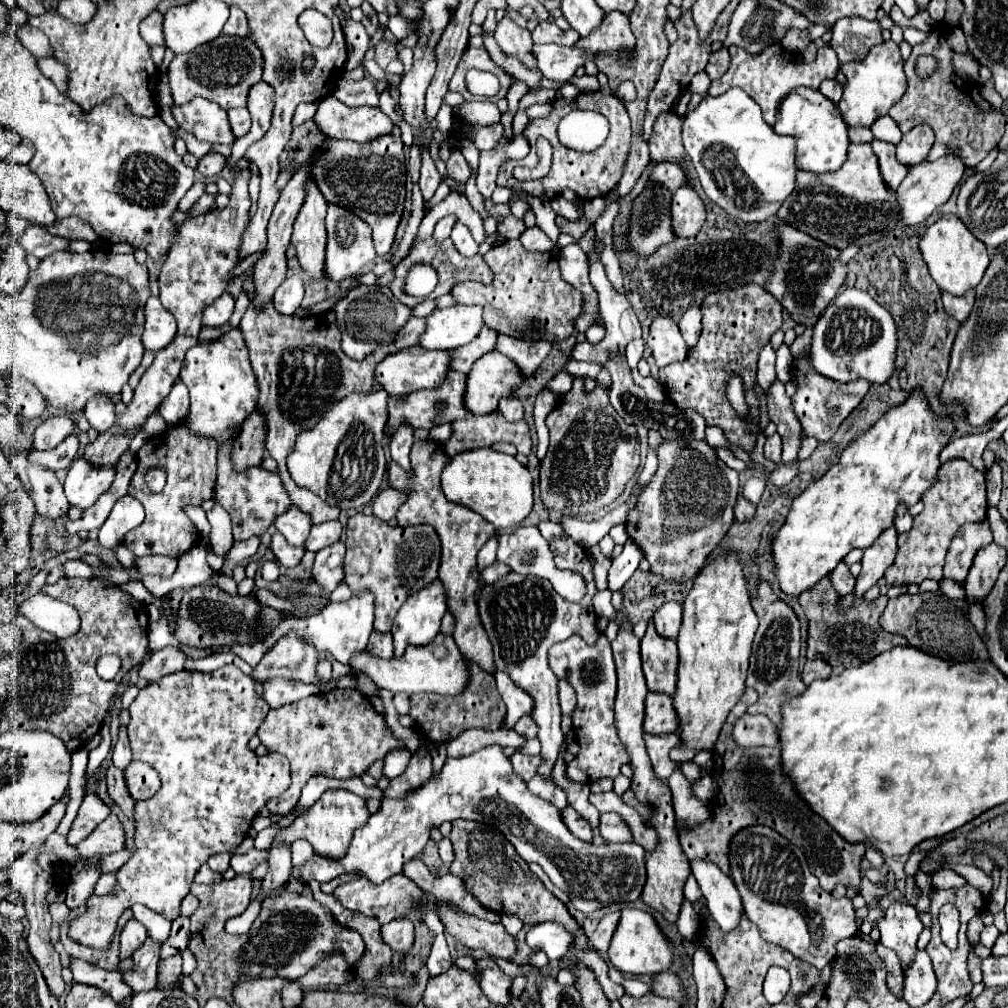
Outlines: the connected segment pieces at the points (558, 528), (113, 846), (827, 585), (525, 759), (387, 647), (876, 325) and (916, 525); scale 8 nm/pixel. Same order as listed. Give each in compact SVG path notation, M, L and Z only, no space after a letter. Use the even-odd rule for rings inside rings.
M543 521L543 523L539 523L539 531L541 531L541 535L543 535L547 541L553 541L555 537L561 537L561 535L567 537L563 525L557 523L557 521Z
M109 815L103 823L97 825L97 829L77 845L77 851L81 859L87 859L95 853L117 853L125 849L125 829L117 815Z
M823 577L811 589L803 591L799 595L799 601L805 607L807 617L809 617L809 635L817 635L817 645L815 645L817 653L819 655L823 653L823 657L833 667L857 667L857 665L861 665L865 661L871 661L873 657L877 657L879 653L883 653L883 651L887 651L887 649L891 649L895 645L905 645L907 643L907 639L903 635L887 633L879 625L879 617L881 617L881 613L885 611L885 605L887 605L885 595L881 595L873 603L865 603L863 599L859 599L859 603L855 603L855 607L851 611L839 613L837 611L839 595L833 589L831 581L827 577Z
M519 751L519 769L515 769L515 773L519 773L523 777L523 781L527 783L529 779L533 779L537 775L537 769L541 767L541 763L543 763L541 755L533 757L533 755L523 755Z
M373 631L369 637L369 645L367 651L377 655L377 657L391 657L393 655L393 639L391 633L379 633Z
M845 289L839 293L825 313L819 317L811 343L813 367L829 379L847 383L853 379L867 379L869 383L885 383L895 365L897 335L893 317L869 293L861 289Z
M949 459L939 469L939 479L927 495L923 495L923 511L913 517L913 527L907 533L899 535L897 555L893 565L885 571L889 585L909 585L921 583L923 579L941 579L945 553L955 539L963 523L979 523L987 519L987 493L985 493L985 475L977 471L965 459Z

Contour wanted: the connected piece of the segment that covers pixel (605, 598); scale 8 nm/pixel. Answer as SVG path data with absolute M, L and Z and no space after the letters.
M603 589L593 597L593 607L599 617L607 617L607 621L615 621L617 611L611 605L611 591L609 589Z

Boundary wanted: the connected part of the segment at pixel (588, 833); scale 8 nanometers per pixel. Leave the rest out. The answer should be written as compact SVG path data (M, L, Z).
M565 807L565 809L561 811L561 817L563 817L563 823L569 827L569 831L571 831L577 839L587 841L587 843L593 841L593 829L591 829L591 825L589 825L573 807Z

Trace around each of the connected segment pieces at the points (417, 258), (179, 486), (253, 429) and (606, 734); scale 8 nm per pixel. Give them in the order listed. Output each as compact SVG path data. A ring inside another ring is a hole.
M425 239L425 241L421 241L421 243L417 243L417 247L407 255L407 259L403 259L399 265L397 265L397 269L395 269L395 279L393 279L393 283L389 285L389 289L397 295L397 299L401 299L401 303L405 303L405 305L417 305L417 303L421 303L421 301L425 301L423 297L411 297L411 295L407 295L405 291L403 291L403 285L405 285L405 277L407 277L407 273L411 271L411 267L415 267L415 263L429 263L431 267L435 267L435 271L439 273L439 285L437 285L437 289L435 289L435 299L437 297L441 297L441 295L445 295L445 293L449 293L457 283L461 283L461 281L481 281L481 283L491 283L493 281L493 271L489 269L489 265L485 263L485 259L483 259L483 255L473 255L473 257L463 257L457 249L453 249L453 243L451 243L451 239L447 239L447 241L443 241L443 245L437 245L433 239Z
M177 425L167 429L157 443L145 441L137 453L137 471L129 483L129 495L143 503L145 521L127 533L125 547L135 555L169 555L181 557L199 541L199 531L187 517L187 505L201 505L213 497L217 481L217 441L213 437L203 437L191 431L189 425ZM149 467L163 467L167 471L167 485L161 493L151 493L145 487L143 475Z
M255 409L247 421L243 423L241 435L237 439L237 447L233 447L233 463L237 469L247 469L253 465L259 465L265 455L267 439L267 423L261 409Z
M579 635L555 643L549 649L549 665L559 679L567 679L577 693L577 707L573 713L573 731L581 753L567 763L567 779L575 783L591 783L601 777L615 779L623 763L629 763L629 755L617 737L613 723L613 701L617 691L615 663L611 655L611 643L603 635L599 643L587 645Z

